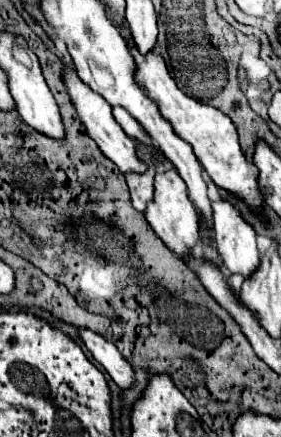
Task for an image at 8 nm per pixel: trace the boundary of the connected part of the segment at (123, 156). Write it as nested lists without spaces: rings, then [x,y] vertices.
[[[65,69],[65,75],[63,75],[63,81],[65,81],[65,87],[67,91],[71,93],[71,99],[73,99],[73,105],[89,133],[89,137],[99,145],[101,153],[111,159],[121,173],[145,173],[147,171],[147,165],[137,157],[137,145],[135,141],[131,141],[123,129],[119,127],[119,123],[115,121],[115,117],[111,115],[111,105],[107,101],[103,101],[103,97],[99,97],[97,93],[91,93],[91,89],[87,89],[87,85],[83,85],[83,81],[79,81],[75,77],[75,71],[71,69]]]

